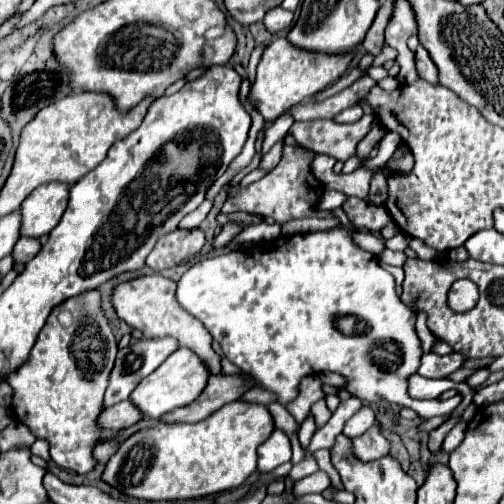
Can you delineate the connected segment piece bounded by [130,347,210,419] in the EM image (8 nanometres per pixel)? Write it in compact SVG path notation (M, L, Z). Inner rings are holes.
M180 347L154 373L142 379L142 383L132 391L130 401L140 409L144 417L156 419L176 407L192 403L192 399L200 395L200 389L206 387L208 377L208 369L204 369L204 363L200 363L198 355L194 351L188 351L186 347Z

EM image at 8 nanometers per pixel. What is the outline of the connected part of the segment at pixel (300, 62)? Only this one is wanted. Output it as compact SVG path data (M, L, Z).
M274 37L272 43L264 49L264 55L258 63L256 79L250 87L246 101L264 117L264 121L272 121L284 111L288 111L290 107L298 105L302 99L312 97L314 93L322 91L326 85L340 79L346 73L352 57L354 57L354 51L348 55L336 55L336 57L302 51L290 45L284 37Z

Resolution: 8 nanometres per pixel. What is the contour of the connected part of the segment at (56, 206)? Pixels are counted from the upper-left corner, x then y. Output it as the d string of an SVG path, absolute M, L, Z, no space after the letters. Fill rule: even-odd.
M46 183L34 189L22 203L22 237L42 237L48 235L60 221L66 203L68 203L68 185L64 183Z

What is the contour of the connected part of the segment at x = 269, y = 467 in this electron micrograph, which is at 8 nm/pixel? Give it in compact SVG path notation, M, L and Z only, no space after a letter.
M274 429L270 439L266 439L258 447L258 472L269 473L276 467L288 462L292 457L292 449L288 435L282 429Z

